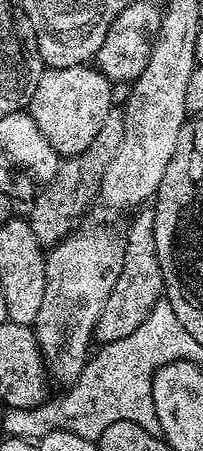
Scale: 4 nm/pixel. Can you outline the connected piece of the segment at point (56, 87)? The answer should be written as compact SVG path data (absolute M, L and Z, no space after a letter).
M90 63L65 66L64 68L44 67L41 78L37 82L37 90L33 90L29 111L33 122L37 122L41 134L45 134L49 146L53 146L53 150L57 150L60 158L76 156L89 146L89 142L93 142L93 138L97 138L105 118L113 111L111 91L113 91L113 85L107 79L106 74Z

